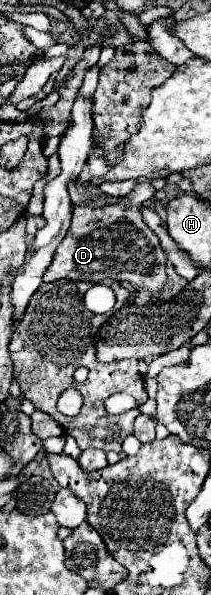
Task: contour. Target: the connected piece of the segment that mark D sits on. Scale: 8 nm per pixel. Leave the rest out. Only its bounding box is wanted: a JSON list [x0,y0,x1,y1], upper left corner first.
[44,195,166,293]

